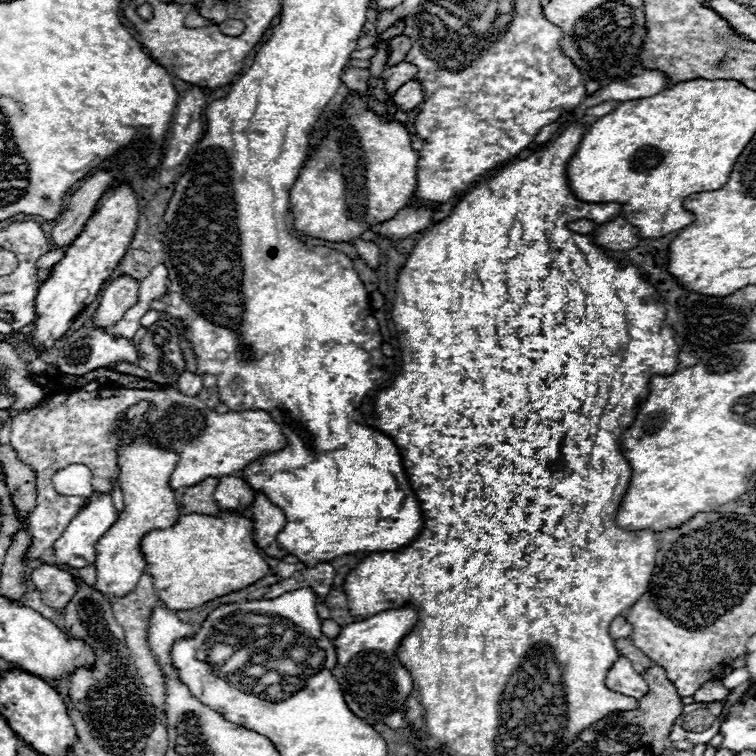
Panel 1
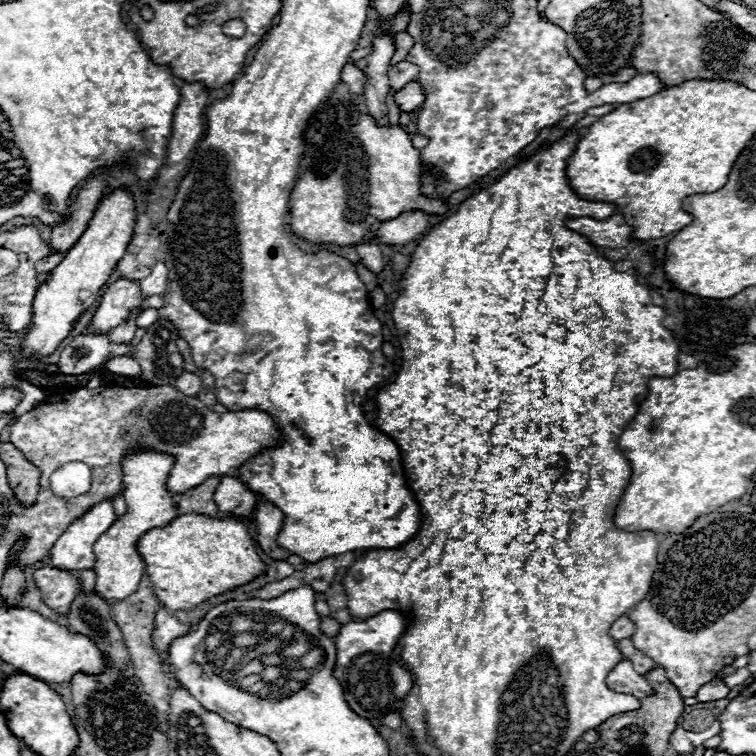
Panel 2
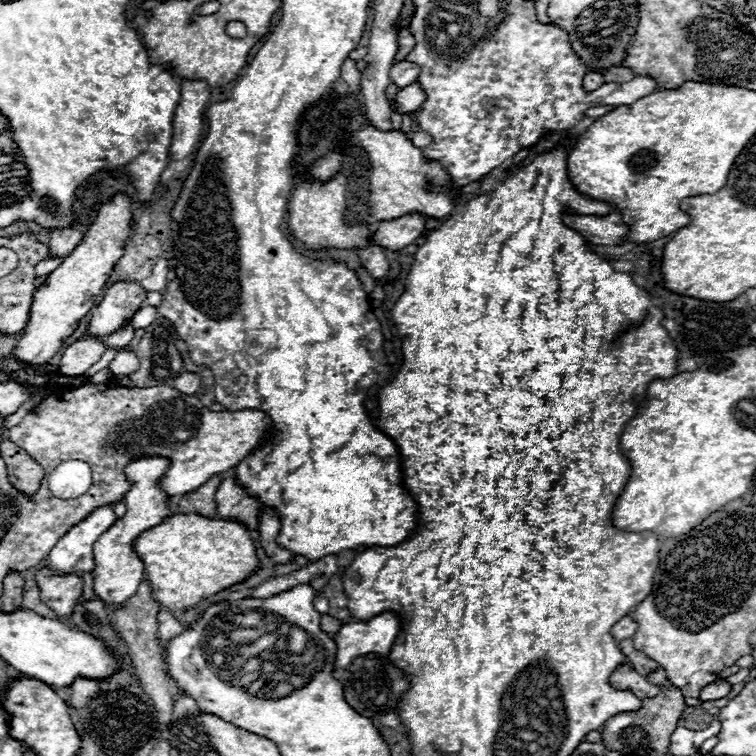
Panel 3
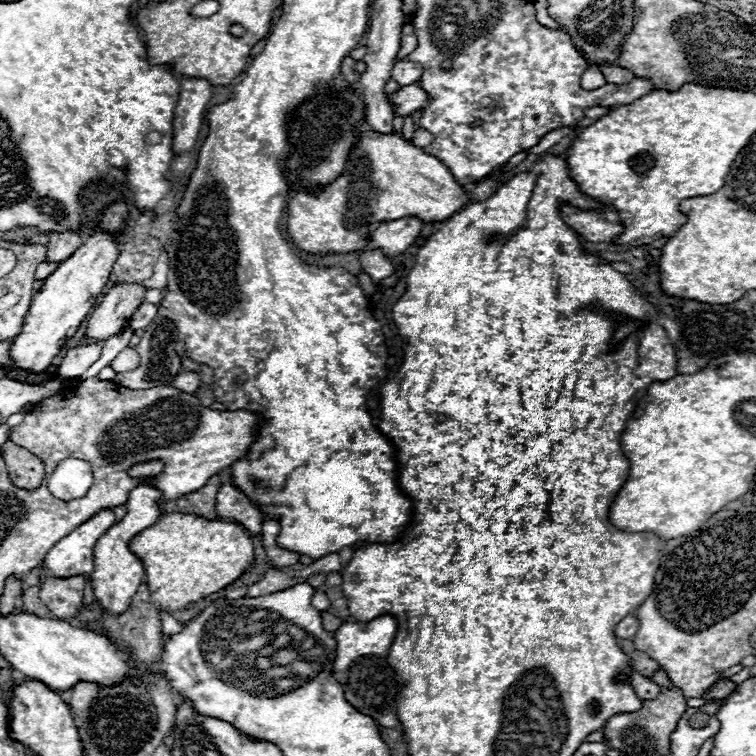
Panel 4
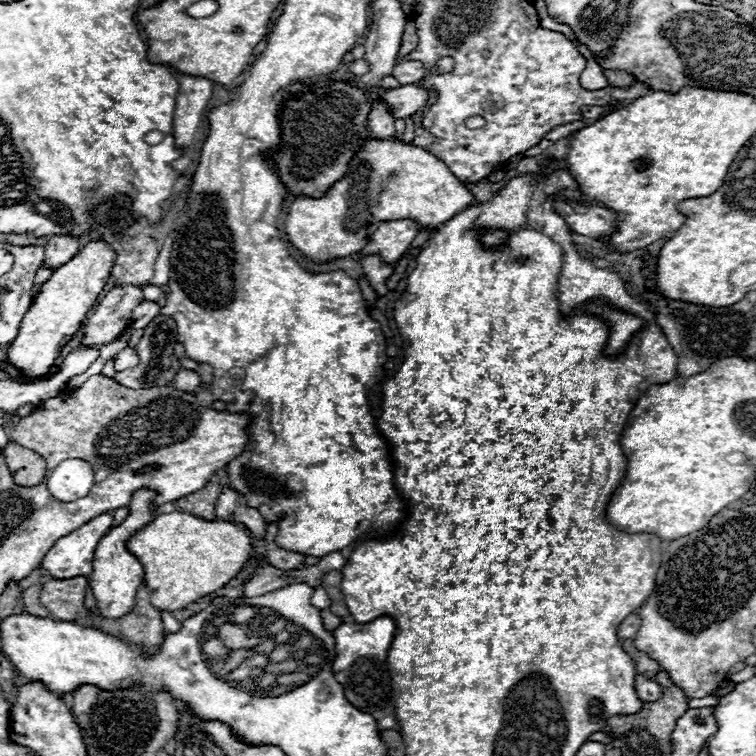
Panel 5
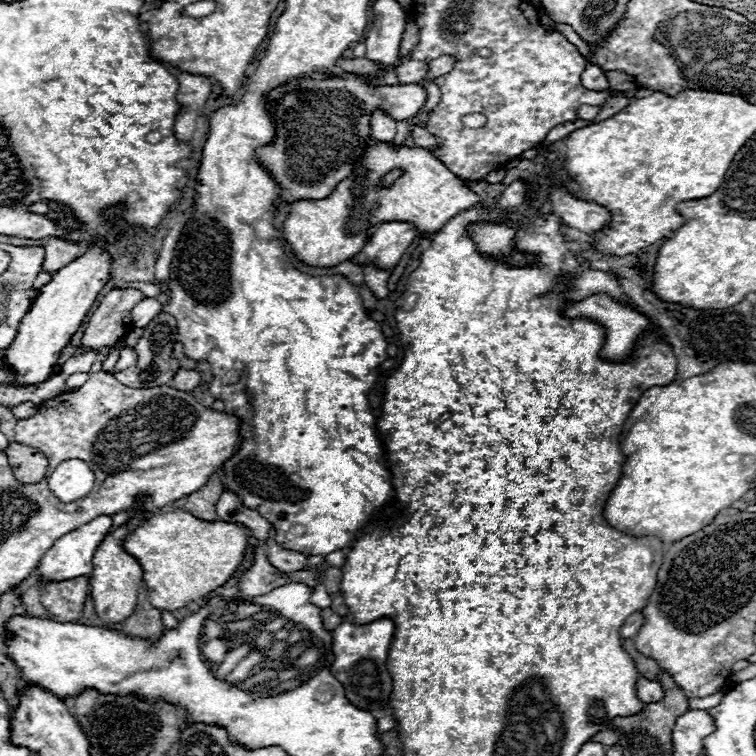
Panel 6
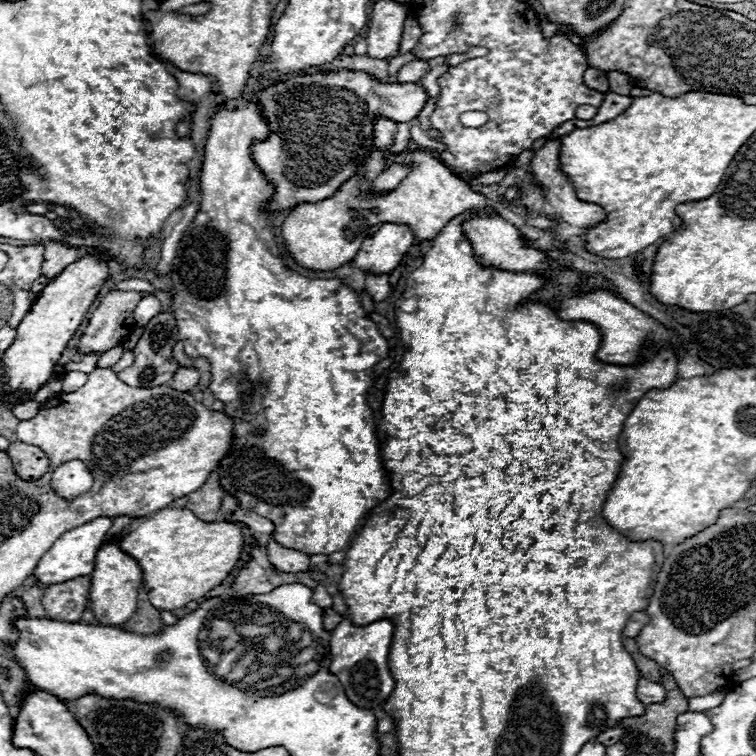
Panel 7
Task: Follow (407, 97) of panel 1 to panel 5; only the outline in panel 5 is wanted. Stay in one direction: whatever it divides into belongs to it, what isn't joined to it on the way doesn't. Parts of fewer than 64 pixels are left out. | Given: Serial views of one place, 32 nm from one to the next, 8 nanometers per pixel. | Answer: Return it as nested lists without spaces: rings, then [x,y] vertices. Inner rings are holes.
[[[400,86],[394,90],[382,90],[380,92],[386,104],[390,106],[394,118],[408,118],[422,106],[426,106],[428,92],[422,86]]]

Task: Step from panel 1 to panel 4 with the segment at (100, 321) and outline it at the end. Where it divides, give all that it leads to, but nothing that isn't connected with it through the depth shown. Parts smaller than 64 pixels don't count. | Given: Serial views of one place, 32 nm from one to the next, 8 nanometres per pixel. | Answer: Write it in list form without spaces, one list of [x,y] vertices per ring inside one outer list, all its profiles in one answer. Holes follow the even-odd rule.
[[[116,284],[112,286],[102,302],[94,308],[88,328],[86,340],[104,342],[106,338],[118,334],[124,326],[128,326],[130,316],[144,302],[144,286],[140,284]]]

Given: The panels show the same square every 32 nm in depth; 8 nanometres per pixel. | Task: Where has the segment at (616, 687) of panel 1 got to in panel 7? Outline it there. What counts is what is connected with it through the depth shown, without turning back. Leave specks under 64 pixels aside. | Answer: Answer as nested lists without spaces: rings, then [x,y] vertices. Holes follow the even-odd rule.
[[[646,678],[638,680],[638,700],[642,704],[654,704],[654,702],[662,702],[666,696],[666,690],[662,688],[662,684],[650,682]]]

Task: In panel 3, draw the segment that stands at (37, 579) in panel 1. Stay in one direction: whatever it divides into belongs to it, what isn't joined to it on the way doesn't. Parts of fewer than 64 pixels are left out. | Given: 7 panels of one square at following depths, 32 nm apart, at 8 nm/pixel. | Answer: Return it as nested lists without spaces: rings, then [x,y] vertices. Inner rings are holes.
[[[48,568],[36,572],[40,598],[58,616],[70,616],[76,600],[82,596],[82,580],[74,574],[56,574]]]

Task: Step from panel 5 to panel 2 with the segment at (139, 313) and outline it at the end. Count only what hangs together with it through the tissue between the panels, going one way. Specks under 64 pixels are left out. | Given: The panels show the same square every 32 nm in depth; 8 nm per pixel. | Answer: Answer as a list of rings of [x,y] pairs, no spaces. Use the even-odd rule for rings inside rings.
[[[146,308],[146,310],[138,316],[138,326],[140,326],[140,328],[148,328],[148,326],[152,326],[158,318],[160,318],[158,310],[154,310],[154,308]]]

